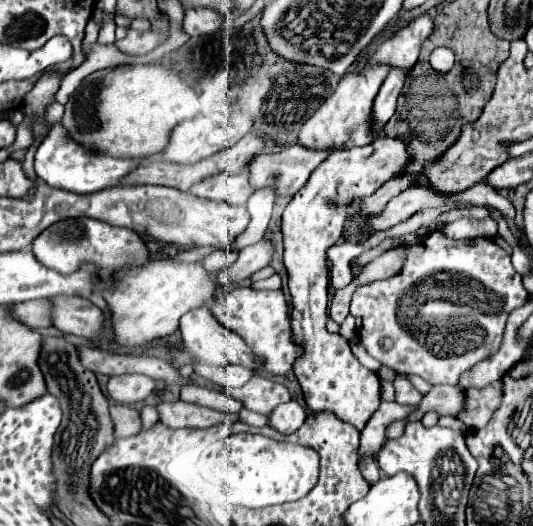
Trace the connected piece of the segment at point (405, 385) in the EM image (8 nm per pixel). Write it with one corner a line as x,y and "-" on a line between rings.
405,377
395,379
395,397
401,405
417,405
421,401
421,393

